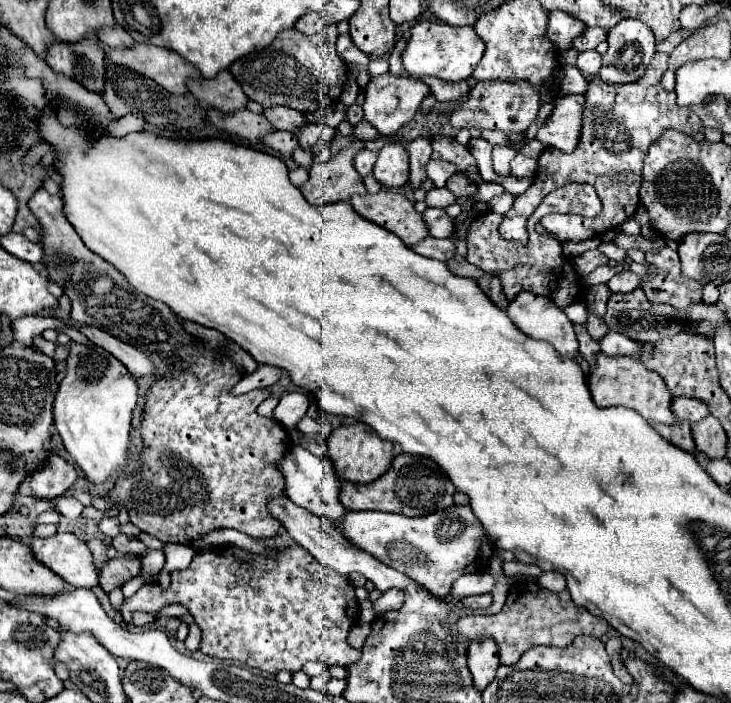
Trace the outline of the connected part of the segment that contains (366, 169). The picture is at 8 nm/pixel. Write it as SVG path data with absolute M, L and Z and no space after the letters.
M361 150L357 156L355 156L355 168L359 172L361 178L369 176L373 172L373 164L377 160L377 152L371 152L371 150Z

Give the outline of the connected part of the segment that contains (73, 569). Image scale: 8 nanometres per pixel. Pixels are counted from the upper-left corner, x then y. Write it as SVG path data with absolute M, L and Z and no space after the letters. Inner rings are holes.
M57 532L51 538L35 538L31 550L39 562L75 588L93 588L99 584L91 550L75 534Z

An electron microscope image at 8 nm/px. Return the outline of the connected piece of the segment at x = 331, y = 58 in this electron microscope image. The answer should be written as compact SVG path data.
M327 26L327 28L323 28L321 32L317 32L313 36L305 36L305 34L289 28L289 30L279 32L279 36L271 42L271 46L255 52L255 56L251 52L251 54L235 60L229 66L229 72L235 76L235 80L239 80L243 92L247 94L247 98L259 102L263 108L281 104L281 106L295 108L295 110L299 110L303 114L321 112L321 110L329 108L331 104L335 104L339 100L339 94L341 94L341 90L343 90L345 82L347 82L347 64L339 58L337 50L335 50L337 36L339 36L337 26Z

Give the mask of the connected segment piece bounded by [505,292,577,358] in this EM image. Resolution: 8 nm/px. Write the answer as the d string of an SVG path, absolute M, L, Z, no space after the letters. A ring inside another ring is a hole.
M519 292L507 306L507 316L511 318L511 322L527 336L535 338L535 340L545 340L549 344L555 346L555 350L567 358L575 358L577 354L577 338L575 338L575 330L571 320L565 316L565 312L561 308L555 306L555 302L547 296L537 296L533 292Z

